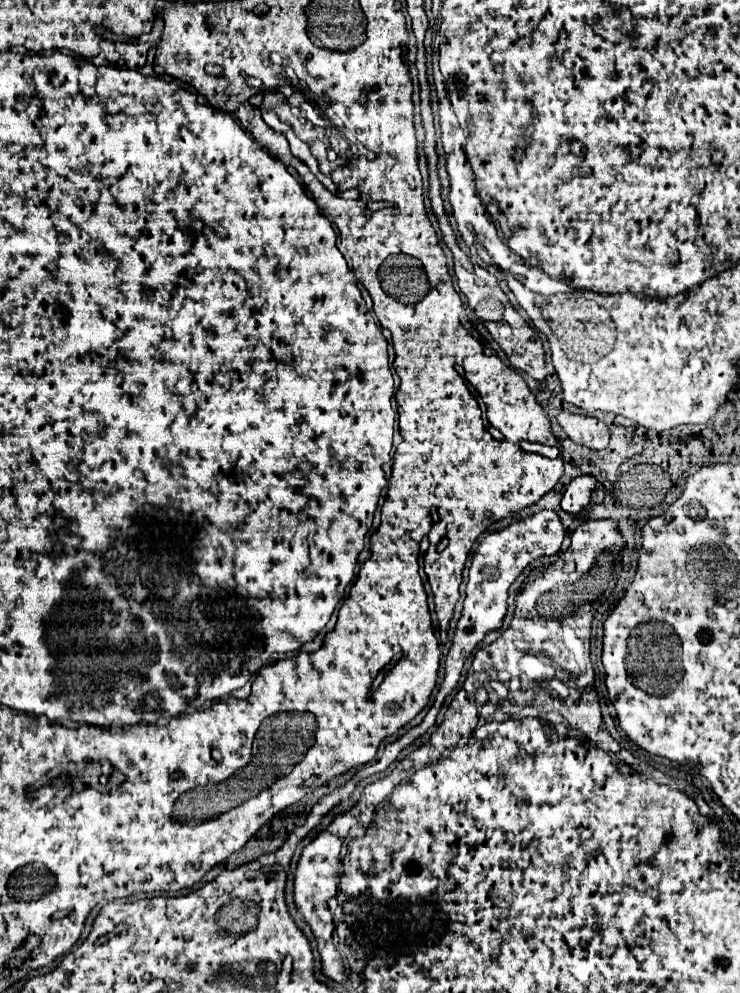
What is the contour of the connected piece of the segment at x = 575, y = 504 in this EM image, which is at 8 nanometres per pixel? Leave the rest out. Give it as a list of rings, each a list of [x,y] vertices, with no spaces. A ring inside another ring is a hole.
[[[590,474],[576,476],[568,484],[568,488],[562,496],[562,510],[572,512],[572,514],[582,514],[588,508],[596,486],[598,486],[598,480],[594,476],[590,476]]]

